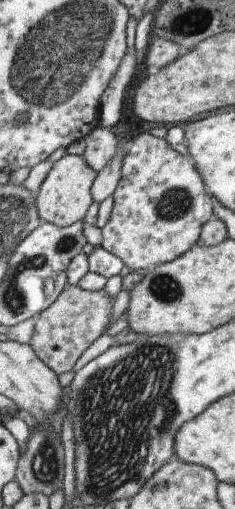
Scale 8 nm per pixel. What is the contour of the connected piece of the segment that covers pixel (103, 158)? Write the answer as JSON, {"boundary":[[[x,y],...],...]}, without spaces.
{"boundary":[[[99,126],[85,134],[83,140],[82,160],[97,174],[114,158],[119,142],[109,129]]]}

